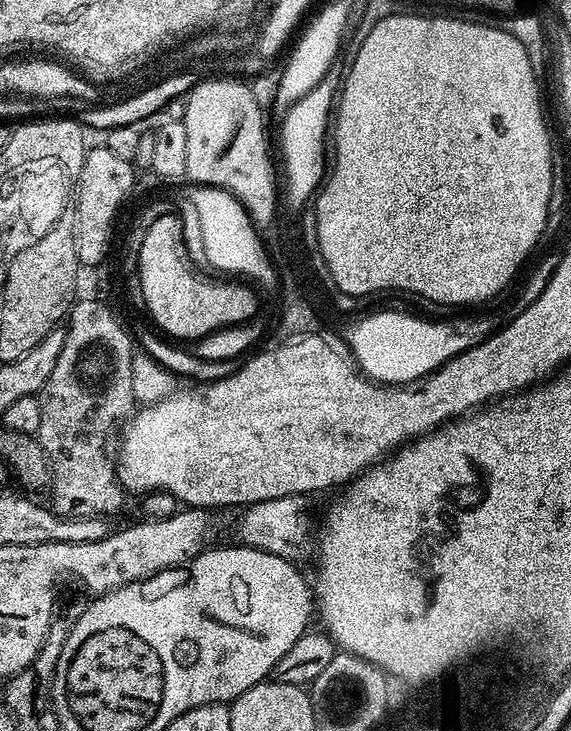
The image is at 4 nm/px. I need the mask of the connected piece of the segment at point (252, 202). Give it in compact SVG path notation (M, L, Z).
M220 74L194 83L187 93L182 115L186 126L186 176L197 185L229 192L247 210L257 229L265 230L276 216L276 176L272 173L272 156L268 153L268 136L264 133L265 109L255 101L251 87L243 82L243 79Z

